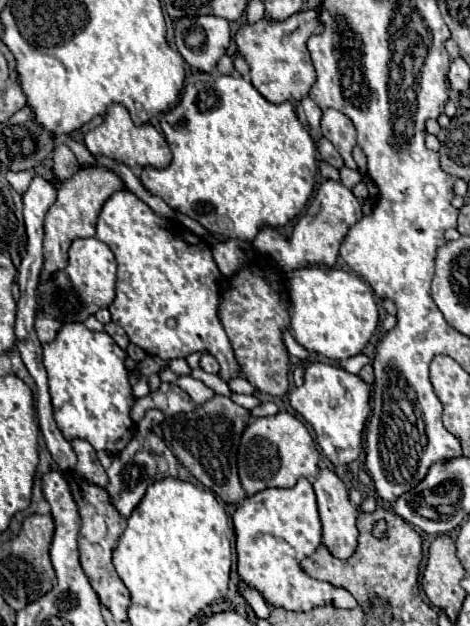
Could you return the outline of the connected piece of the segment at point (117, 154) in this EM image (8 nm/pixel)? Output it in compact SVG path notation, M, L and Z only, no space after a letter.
M111 105L103 125L91 129L85 135L85 147L93 153L93 155L105 155L111 157L119 163L125 163L127 167L155 167L155 169L165 169L171 163L171 151L169 145L165 141L165 137L161 133L157 133L157 129L149 123L145 125L133 125L129 113L125 107L121 105Z

